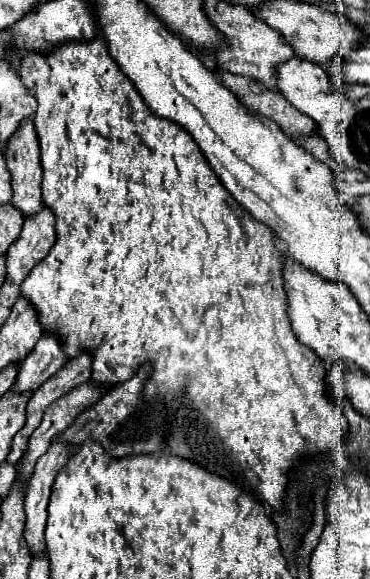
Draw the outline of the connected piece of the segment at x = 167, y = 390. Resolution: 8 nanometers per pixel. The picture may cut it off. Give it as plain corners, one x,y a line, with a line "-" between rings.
96,37
96,39
90,39
90,41
72,41
72,43
60,43
56,45
52,51
26,51
24,57
22,57
22,63
20,63
20,77
24,81
24,85
36,95
38,99
38,111
36,111
36,117
34,117
34,125
36,125
36,133
38,133
38,141
40,141
40,159
42,159
42,169
44,169
44,179
42,179
42,201
44,205
52,207
54,215
56,215
56,243
54,247
50,249
48,257
44,257
38,265
34,265
34,269
30,271
30,275
26,277
26,281
22,283
22,295
26,299
32,301
32,305
36,307
36,311
40,313
40,323
44,327
44,331
56,331
62,335
62,341
64,341
64,349
68,355
72,353
80,353
80,351
92,351
94,355
94,363
92,363
92,381
94,383
100,383
100,385
118,385
118,383
124,383
128,381
132,375
136,375
138,367
144,365
146,361
152,363
154,371
152,371
152,377
150,381
146,383
144,387
144,395
146,397
154,397
154,395
164,395
166,397
166,403
168,403
168,409
170,409
170,425
172,429
168,429
168,437
166,437
166,447
170,449
170,453
174,455
180,455
180,457
186,457
186,459
194,459
196,463
204,465
206,469
218,473
218,475
224,475
232,481
236,481
238,485
242,485
244,489
252,491
260,501
266,501
270,503
274,509
282,511
284,507
284,487
286,487
286,471
290,467
294,467
298,463
298,459
302,455
308,455
308,453
324,453
324,451
334,451
334,453
340,453
340,445
342,441
346,439
348,435
348,423
346,423
346,417
342,415
342,411
330,401
328,397
328,391
326,391
326,383
324,383
324,377
326,377
326,369
324,369
324,363
318,359
318,355
310,349
310,347
304,347
298,339
296,339
296,333
292,331
292,325
290,325
290,319
288,319
288,295
286,295
286,289
284,289
284,261
286,261
286,255
282,253
282,249
276,245
276,233
252,219
252,215
248,215
248,211
244,211
244,207
240,207
240,203
236,203
236,199
232,199
230,191
222,185
222,181
218,179
218,175
212,171
212,167
208,165
206,157
202,155
200,147
196,145
196,141
192,139
192,135
188,131
184,131
178,123
170,121
170,119
164,119
164,117
158,117
156,113
152,113
152,109
144,103
142,95
138,93
138,89
134,87
134,83
128,79
128,75
124,75
120,71
120,65
112,59
110,51
108,51
108,43
102,39
102,37

